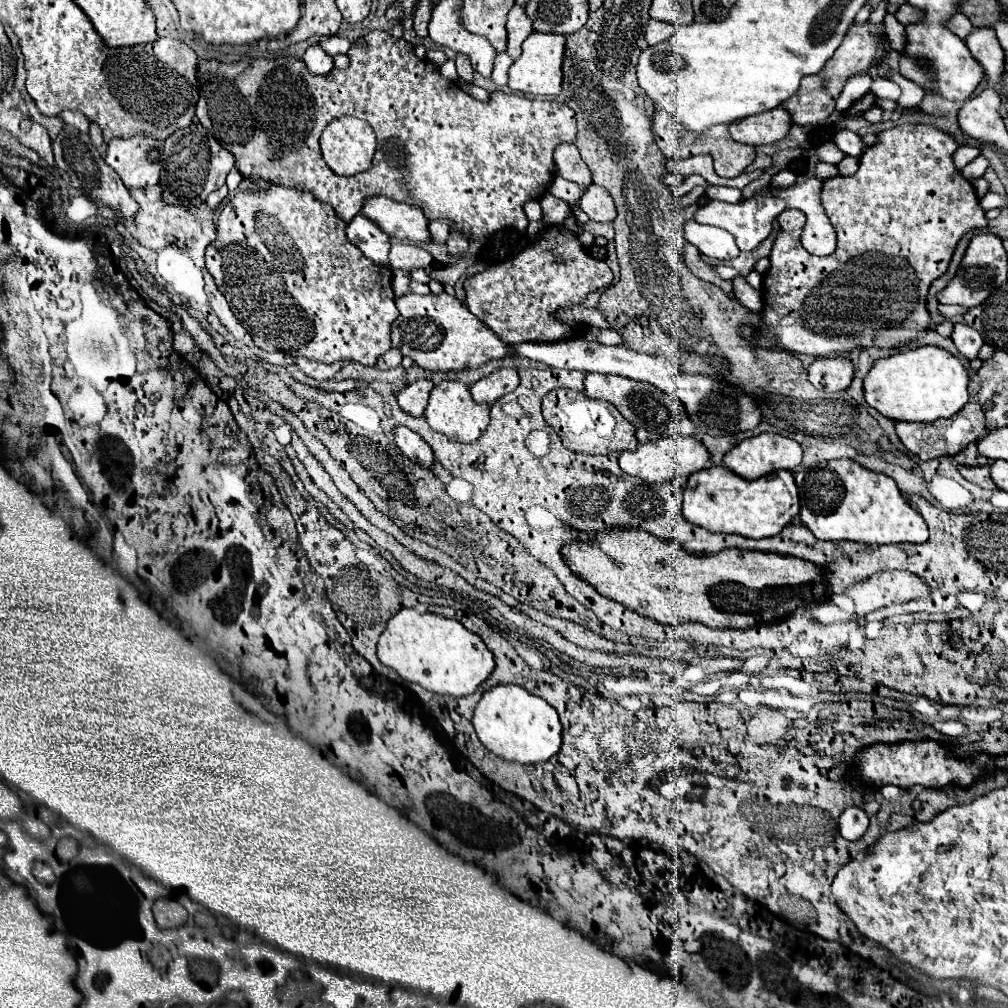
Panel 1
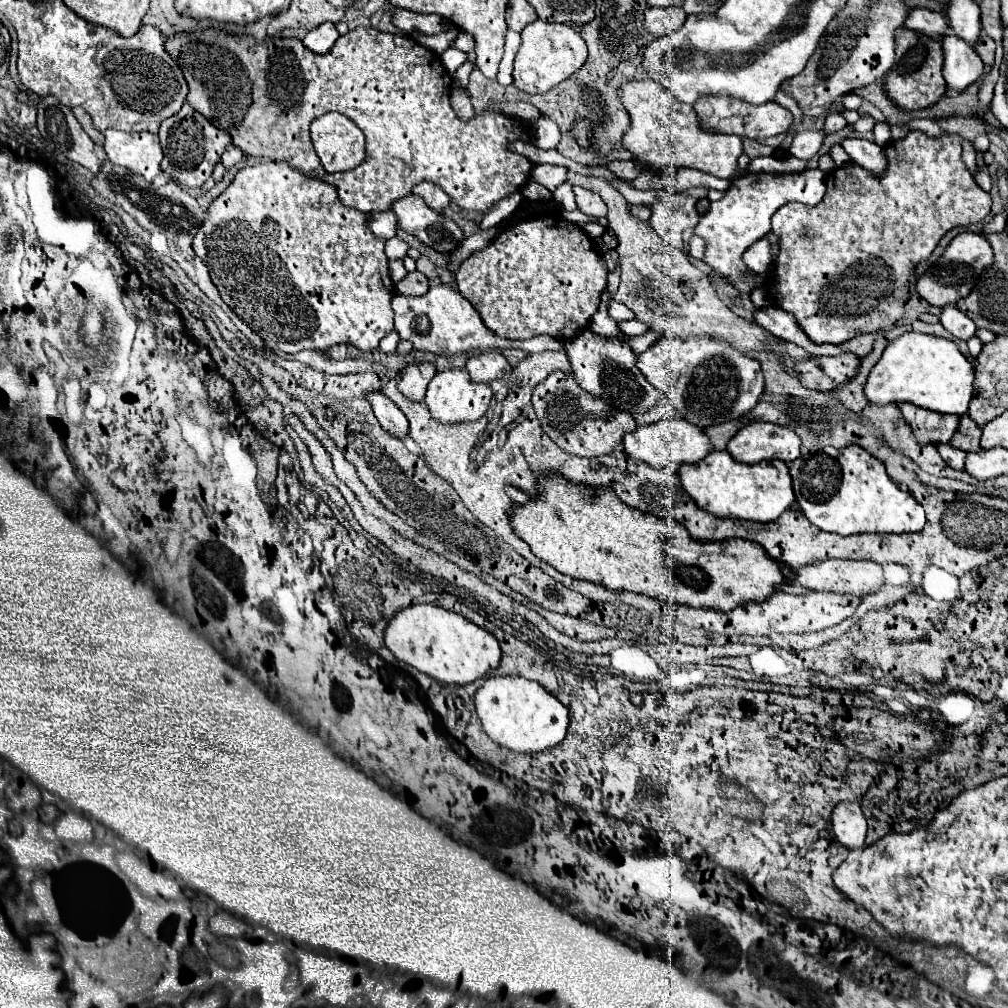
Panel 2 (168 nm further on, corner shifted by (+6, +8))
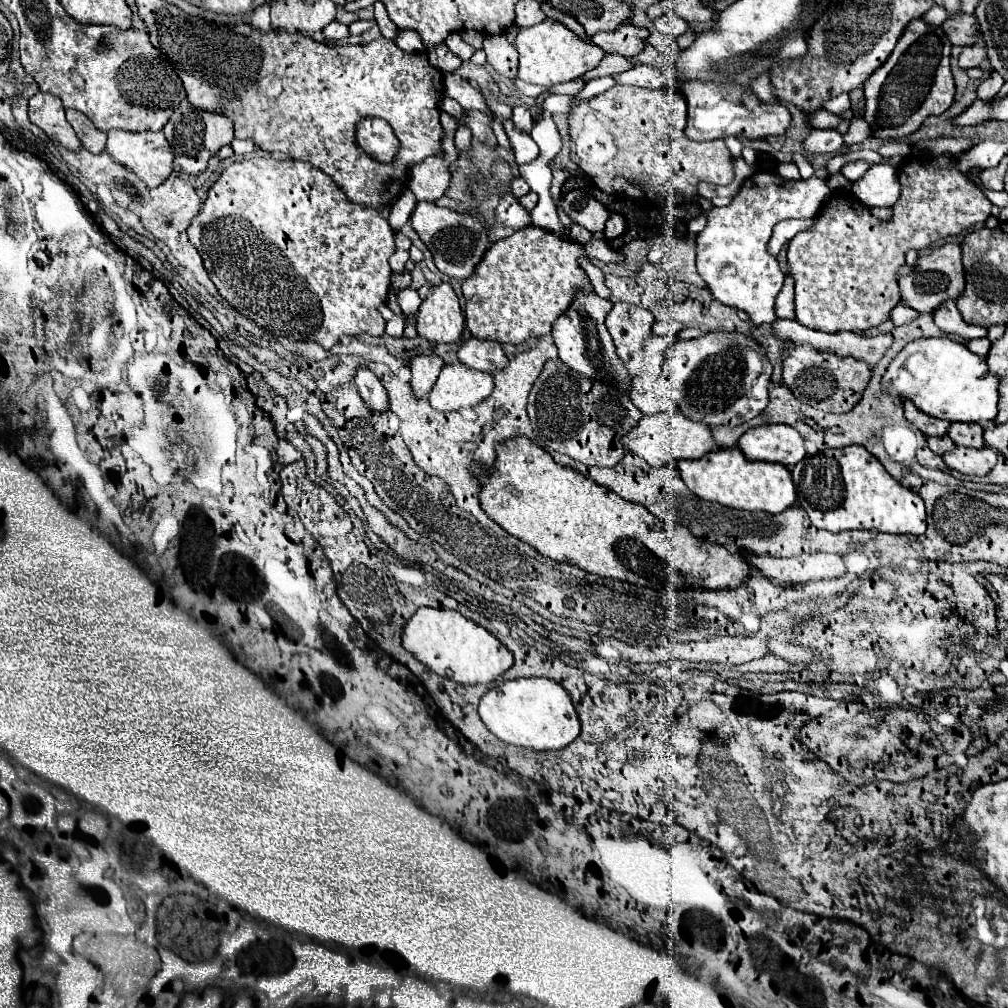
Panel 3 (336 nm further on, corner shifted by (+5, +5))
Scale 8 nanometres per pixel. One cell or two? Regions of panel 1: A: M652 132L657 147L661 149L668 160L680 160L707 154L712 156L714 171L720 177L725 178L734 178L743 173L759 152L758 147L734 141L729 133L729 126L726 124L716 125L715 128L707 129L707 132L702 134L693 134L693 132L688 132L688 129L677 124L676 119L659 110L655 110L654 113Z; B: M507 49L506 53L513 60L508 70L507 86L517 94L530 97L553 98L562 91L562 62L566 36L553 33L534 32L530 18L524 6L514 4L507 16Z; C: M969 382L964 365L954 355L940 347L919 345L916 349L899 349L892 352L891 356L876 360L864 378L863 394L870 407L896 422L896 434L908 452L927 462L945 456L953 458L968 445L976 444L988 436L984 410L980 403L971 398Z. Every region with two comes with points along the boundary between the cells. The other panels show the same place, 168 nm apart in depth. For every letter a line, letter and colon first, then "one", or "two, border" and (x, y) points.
A: one
B: two, border (533, 32), (523, 41), (519, 56), (513, 60)
C: two, border (972, 399), (958, 412), (931, 423), (902, 420), (896, 422)

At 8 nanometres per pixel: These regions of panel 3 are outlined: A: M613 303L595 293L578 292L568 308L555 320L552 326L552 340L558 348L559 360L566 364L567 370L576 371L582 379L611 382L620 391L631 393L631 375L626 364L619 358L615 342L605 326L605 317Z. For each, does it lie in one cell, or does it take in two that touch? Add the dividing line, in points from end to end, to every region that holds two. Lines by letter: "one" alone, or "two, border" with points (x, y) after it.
A: one

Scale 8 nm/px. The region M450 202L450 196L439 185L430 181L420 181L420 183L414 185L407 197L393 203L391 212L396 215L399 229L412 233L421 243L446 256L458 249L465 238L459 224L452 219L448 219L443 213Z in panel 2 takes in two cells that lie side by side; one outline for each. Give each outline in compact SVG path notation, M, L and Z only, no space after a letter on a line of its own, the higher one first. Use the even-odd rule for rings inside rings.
M420 181L420 183L414 185L411 193L419 195L429 206L433 206L438 212L443 212L451 202L450 196L439 185L435 185L430 181Z
M409 193L393 203L391 212L396 215L399 229L412 233L421 243L445 256L464 241L459 224L429 206L419 195Z

